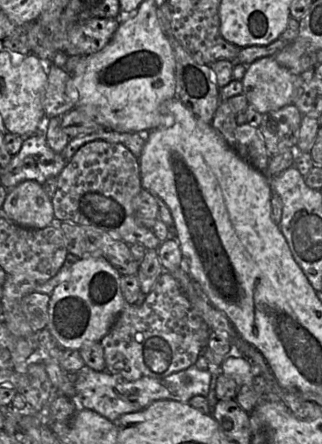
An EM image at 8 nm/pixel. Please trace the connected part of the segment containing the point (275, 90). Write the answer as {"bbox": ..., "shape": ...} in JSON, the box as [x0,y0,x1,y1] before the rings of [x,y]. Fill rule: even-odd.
{"bbox":[242,56,302,114],"shape":[[[273,56],[253,61],[242,78],[242,94],[261,114],[293,104],[302,76],[280,66]]]}

